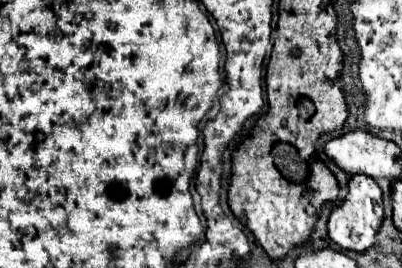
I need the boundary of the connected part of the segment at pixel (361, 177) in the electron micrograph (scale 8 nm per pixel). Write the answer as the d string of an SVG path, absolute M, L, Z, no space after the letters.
M354 174L348 182L348 196L344 198L342 204L338 204L330 212L330 218L328 218L330 240L346 250L364 252L374 244L380 224L382 224L382 190L380 190L380 186L376 184L374 178L368 178L366 174Z

